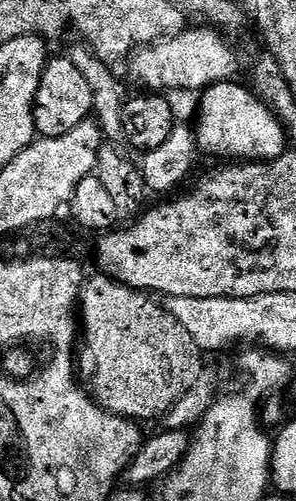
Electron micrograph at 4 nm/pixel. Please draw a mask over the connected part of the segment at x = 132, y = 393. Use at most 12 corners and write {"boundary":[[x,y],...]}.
{"boundary":[[79,292],[80,380],[108,413],[160,419],[203,351],[150,294]]}

